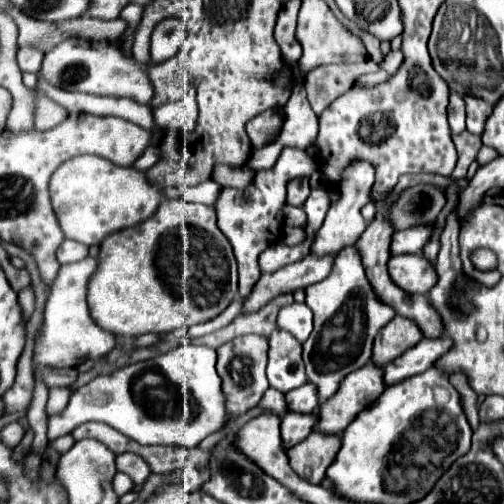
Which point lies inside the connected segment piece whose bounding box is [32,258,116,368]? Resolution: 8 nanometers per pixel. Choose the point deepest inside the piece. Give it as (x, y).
(69, 336)

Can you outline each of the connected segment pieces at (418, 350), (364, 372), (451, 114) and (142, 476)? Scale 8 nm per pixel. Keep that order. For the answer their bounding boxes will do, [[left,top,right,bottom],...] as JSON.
[[384,338,452,386],[318,362,384,434],[448,92,466,134],[116,452,150,486]]

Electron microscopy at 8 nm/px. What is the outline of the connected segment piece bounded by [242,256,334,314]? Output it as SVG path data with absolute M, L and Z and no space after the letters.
M306 256L300 262L294 262L286 268L280 268L272 274L262 274L258 284L254 284L254 292L242 302L242 314L246 312L258 312L258 308L264 308L274 296L290 294L298 288L306 288L314 282L324 280L332 270L334 258L316 258Z

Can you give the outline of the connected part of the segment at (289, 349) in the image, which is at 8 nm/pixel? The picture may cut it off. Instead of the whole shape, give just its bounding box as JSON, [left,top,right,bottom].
[266,330,306,394]

